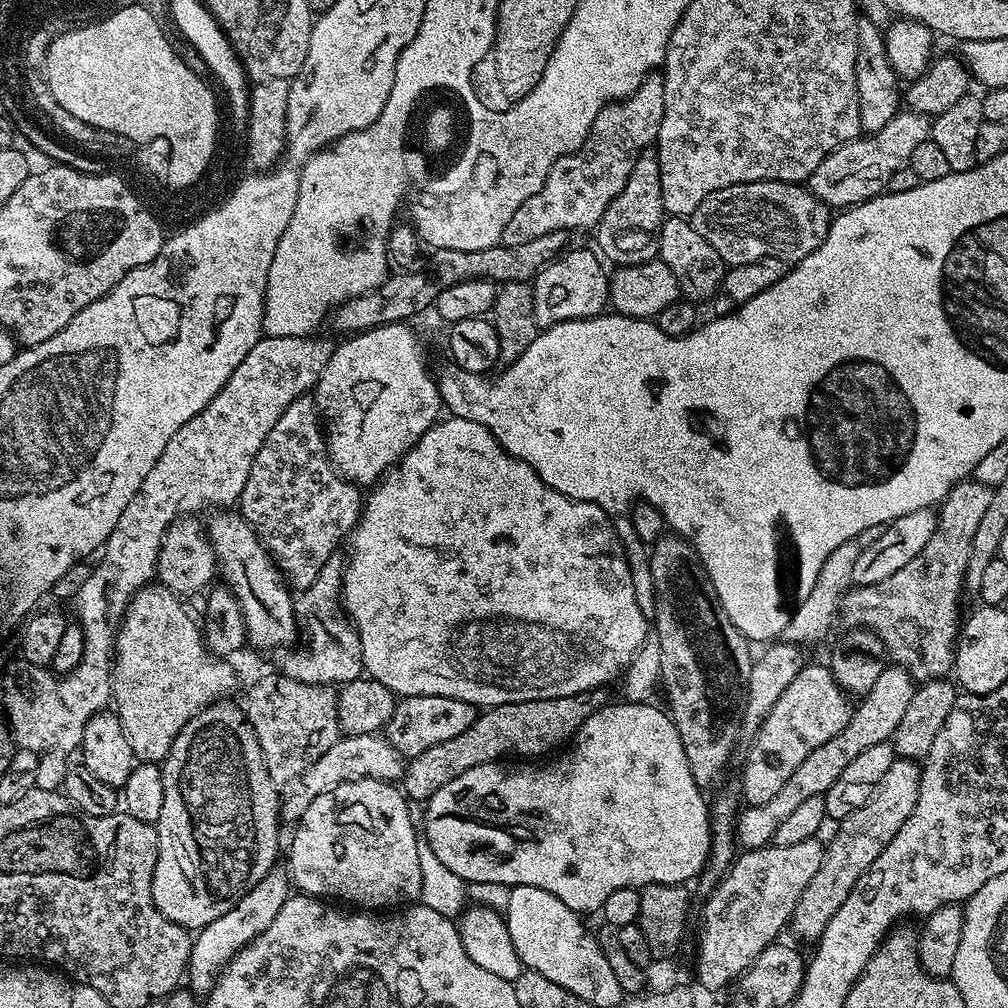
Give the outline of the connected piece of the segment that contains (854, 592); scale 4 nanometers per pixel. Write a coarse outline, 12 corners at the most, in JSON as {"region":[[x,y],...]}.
{"region":[[961,480],[902,570],[853,586],[867,628],[917,682],[954,668],[960,592],[992,489]]}

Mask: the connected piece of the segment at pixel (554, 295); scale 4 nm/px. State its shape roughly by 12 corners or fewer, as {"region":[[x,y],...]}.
{"region":[[591,247],[565,251],[531,281],[541,329],[599,316],[609,273]]}

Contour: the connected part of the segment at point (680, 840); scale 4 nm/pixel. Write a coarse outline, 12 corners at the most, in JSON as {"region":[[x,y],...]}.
{"region":[[605,703],[549,764],[426,802],[468,884],[577,914],[684,886],[710,804],[672,717]]}

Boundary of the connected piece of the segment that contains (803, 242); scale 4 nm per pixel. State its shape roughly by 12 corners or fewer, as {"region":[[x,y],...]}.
{"region":[[803,183],[714,190],[690,221],[725,265],[814,254],[830,209]]}

